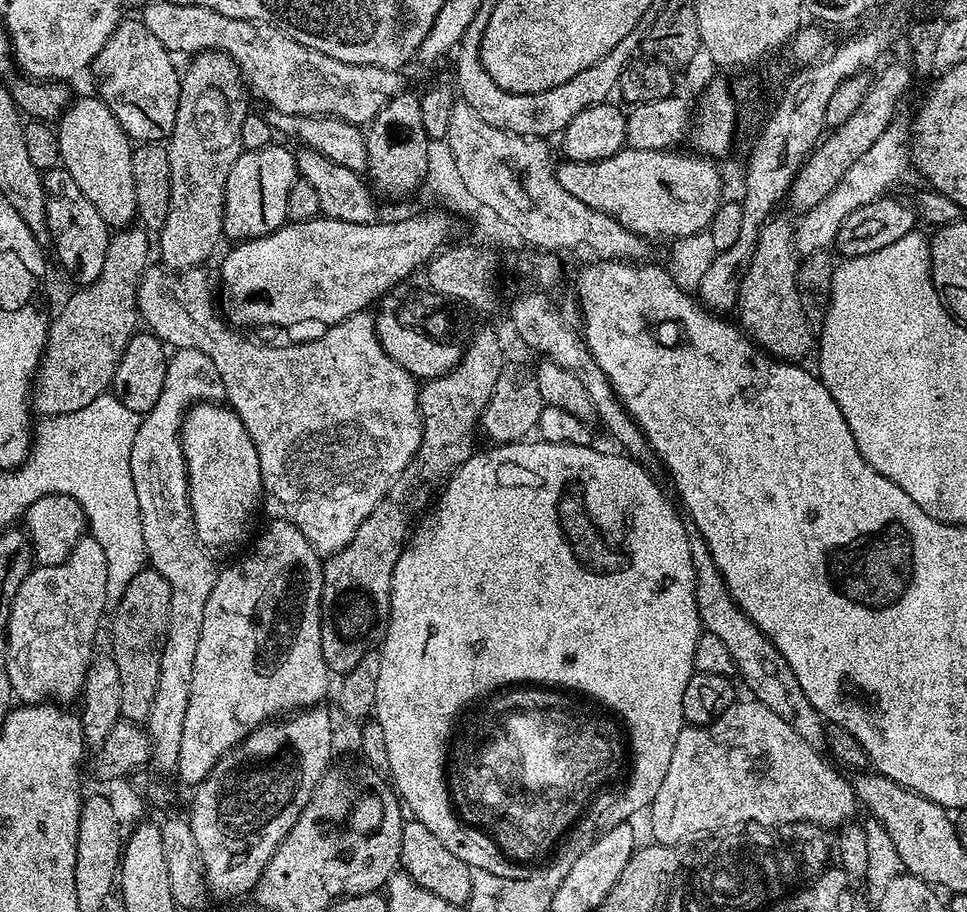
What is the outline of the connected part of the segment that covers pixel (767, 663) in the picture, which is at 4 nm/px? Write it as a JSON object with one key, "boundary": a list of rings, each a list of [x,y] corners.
{"boundary":[[[696,538],[692,540],[692,561],[696,575],[696,605],[700,615],[703,631],[715,634],[726,650],[730,650],[730,658],[734,658],[736,672],[744,679],[751,695],[759,700],[782,722],[786,722],[807,744],[820,746],[826,740],[826,721],[820,711],[813,706],[810,698],[798,686],[798,678],[794,678],[794,670],[782,658],[780,651],[770,642],[766,634],[753,622],[734,602],[718,566],[714,566],[714,558],[706,546],[706,542]]]}

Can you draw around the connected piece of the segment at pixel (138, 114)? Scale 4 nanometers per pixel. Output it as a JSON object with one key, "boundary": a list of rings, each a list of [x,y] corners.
{"boundary":[[[121,19],[108,44],[92,60],[90,75],[96,79],[95,91],[118,118],[122,130],[136,142],[164,142],[176,125],[181,73],[176,72],[173,53],[168,52],[146,30],[143,19]]]}

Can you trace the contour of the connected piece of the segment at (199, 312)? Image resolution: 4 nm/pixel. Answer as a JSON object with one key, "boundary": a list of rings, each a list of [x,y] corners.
{"boundary":[[[163,266],[145,268],[144,276],[140,279],[140,285],[136,291],[136,310],[139,319],[142,321],[143,327],[153,336],[158,337],[165,345],[171,346],[173,349],[202,350],[202,354],[206,354],[210,358],[210,362],[214,362],[214,366],[218,369],[218,378],[222,378],[227,403],[238,414],[238,418],[242,418],[242,422],[254,442],[254,450],[258,450],[258,466],[262,470],[265,493],[269,497],[272,495],[284,507],[283,515],[291,520],[294,526],[298,526],[298,530],[302,530],[302,534],[312,543],[312,547],[317,552],[331,554],[342,550],[342,546],[346,546],[350,542],[350,538],[354,538],[358,526],[362,526],[362,522],[366,522],[366,518],[372,513],[374,506],[378,506],[378,502],[382,502],[390,485],[398,479],[402,470],[406,470],[406,466],[414,458],[414,454],[422,442],[424,421],[420,418],[418,381],[415,376],[402,370],[402,366],[398,366],[398,362],[394,362],[394,358],[390,358],[390,354],[386,354],[386,350],[382,350],[382,342],[376,333],[376,317],[368,310],[356,312],[350,318],[331,325],[325,331],[328,333],[318,337],[317,340],[308,340],[305,344],[292,344],[289,348],[275,348],[272,344],[255,344],[254,341],[239,336],[239,334],[244,334],[237,331],[221,315],[214,303],[214,284],[213,281],[212,284],[208,281],[206,269],[207,267],[204,266],[187,268],[185,272],[179,273]]]}

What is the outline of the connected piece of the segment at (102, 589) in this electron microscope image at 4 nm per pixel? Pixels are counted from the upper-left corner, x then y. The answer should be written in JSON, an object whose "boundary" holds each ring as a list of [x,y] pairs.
{"boundary":[[[85,534],[77,542],[66,562],[58,562],[58,566],[45,568],[33,567],[22,586],[18,586],[18,594],[14,594],[14,606],[10,610],[8,623],[6,670],[10,674],[10,686],[17,701],[68,702],[64,700],[76,700],[81,695],[84,680],[94,660],[92,647],[96,644],[96,631],[100,628],[104,608],[108,607],[106,554],[91,534]]]}

